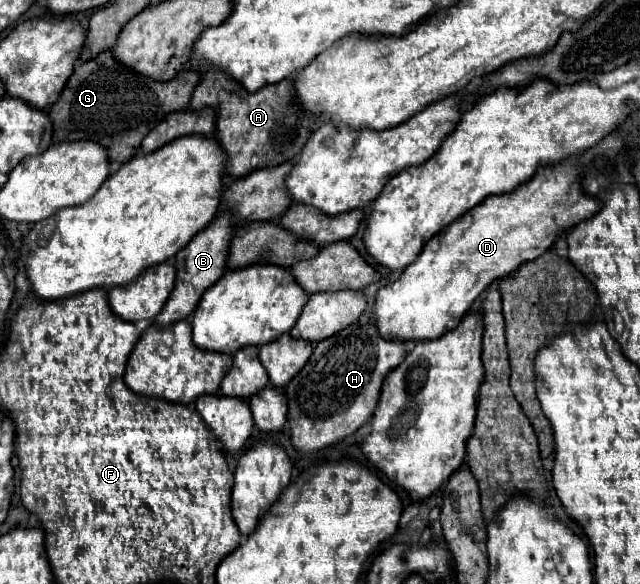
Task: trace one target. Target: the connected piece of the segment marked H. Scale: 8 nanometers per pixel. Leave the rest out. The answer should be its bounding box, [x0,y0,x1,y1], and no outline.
[286,321,406,453]

